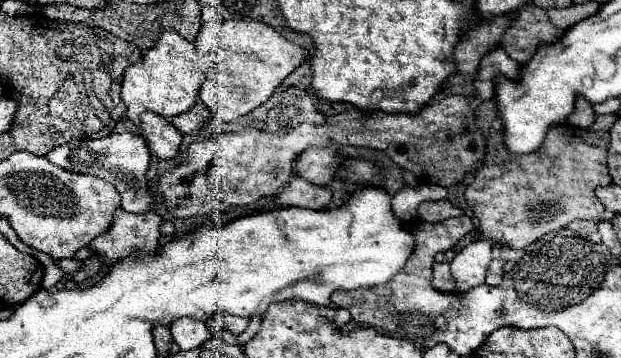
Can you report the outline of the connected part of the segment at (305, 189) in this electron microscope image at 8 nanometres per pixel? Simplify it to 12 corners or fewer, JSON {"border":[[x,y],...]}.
{"border":[[293,177],[277,201],[265,207],[325,209],[331,189]]}

